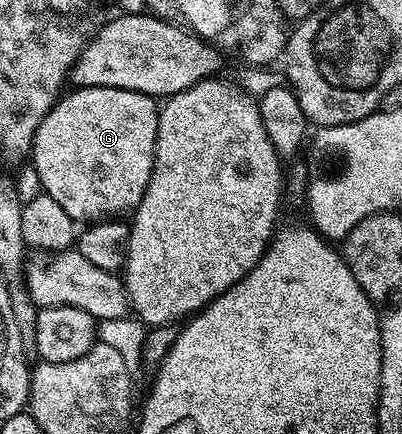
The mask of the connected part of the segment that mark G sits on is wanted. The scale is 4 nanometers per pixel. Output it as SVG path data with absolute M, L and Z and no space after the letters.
M86 86L70 89L57 99L51 112L47 112L33 134L31 165L37 169L41 190L54 197L77 224L92 224L132 215L139 200L143 200L143 192L147 192L147 184L151 180L158 113L158 103L150 95L134 90Z

